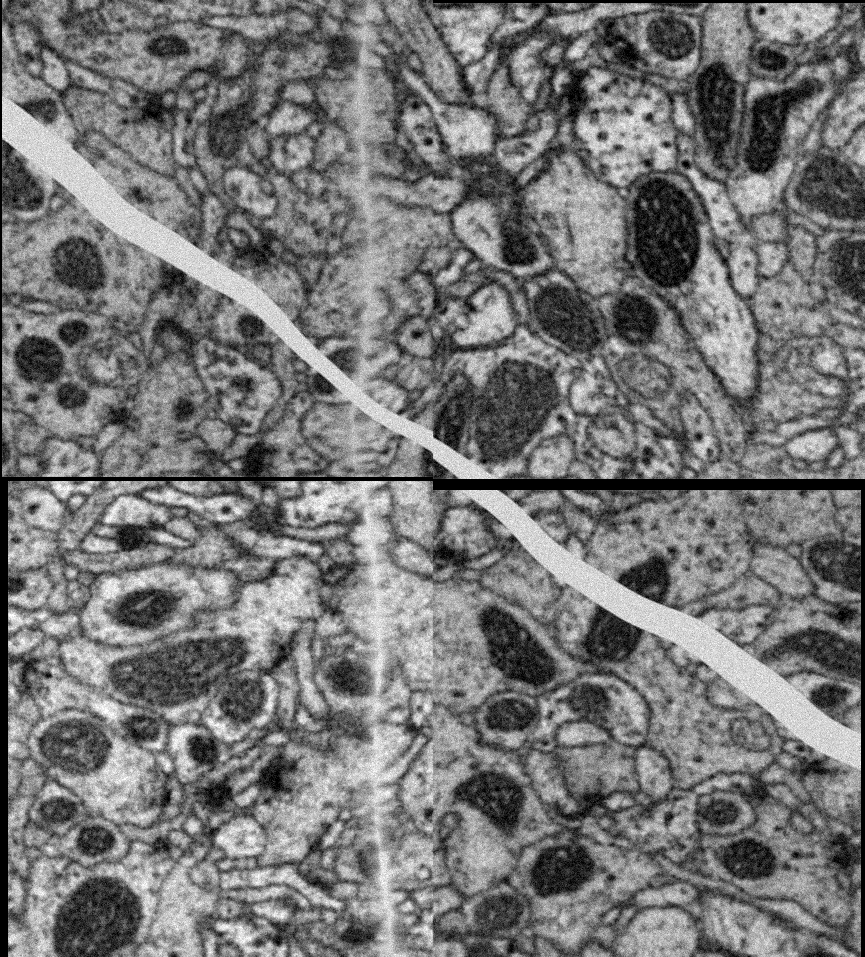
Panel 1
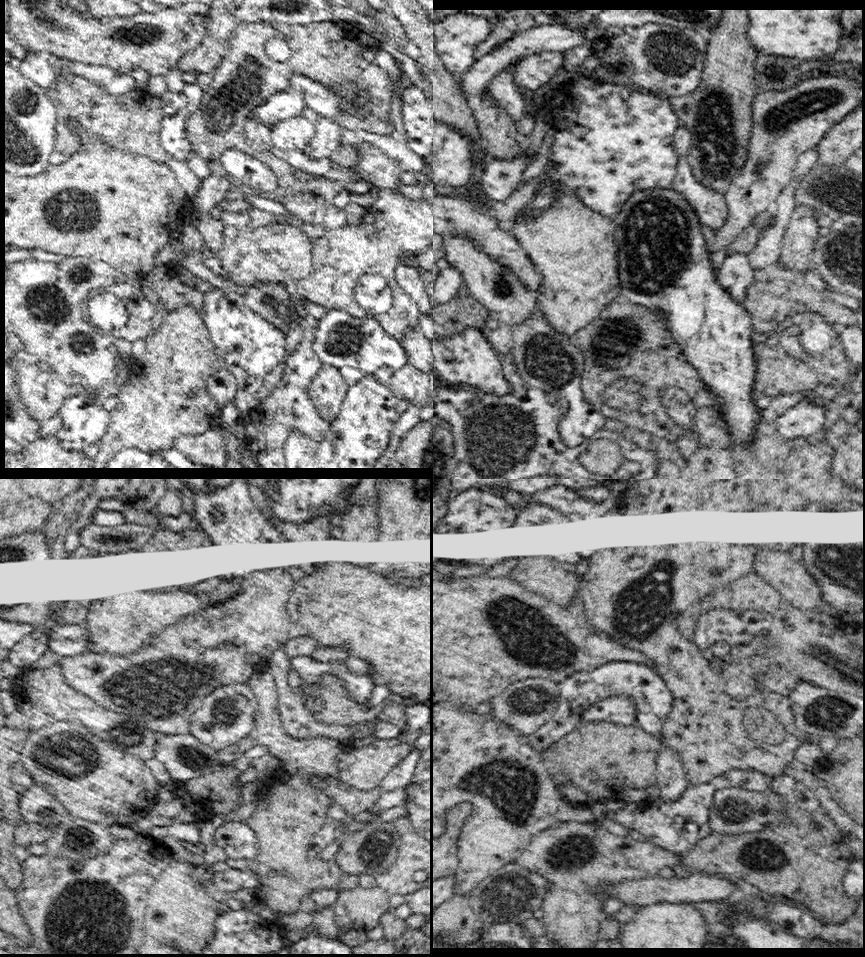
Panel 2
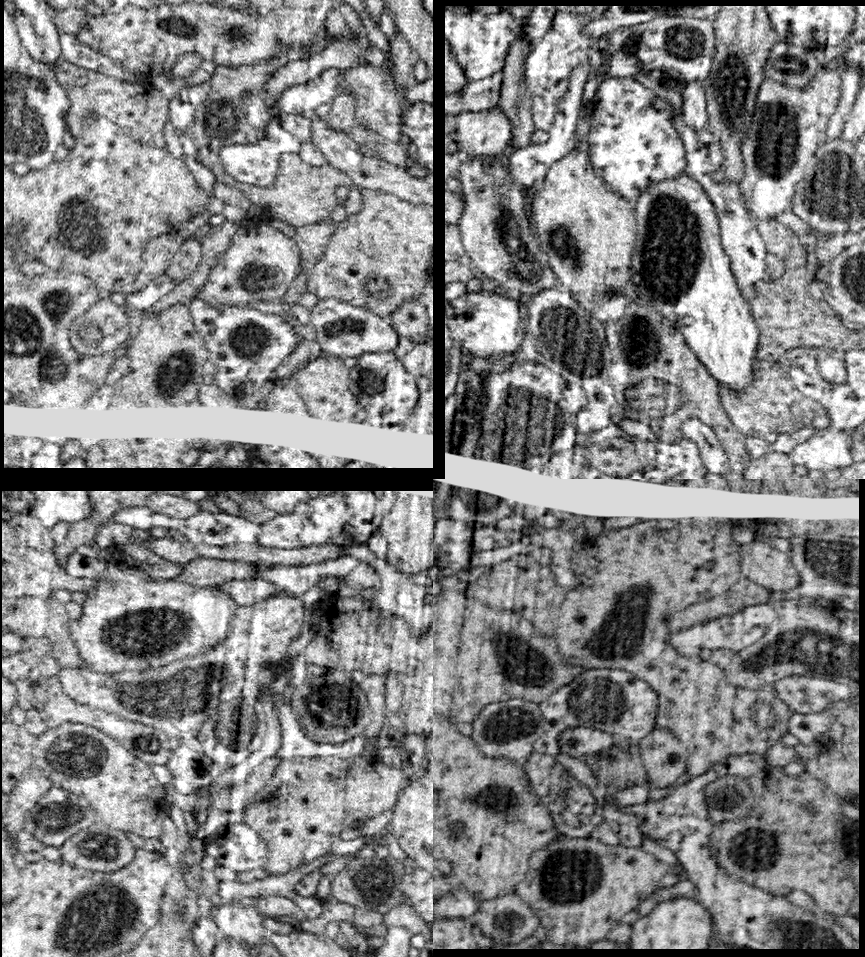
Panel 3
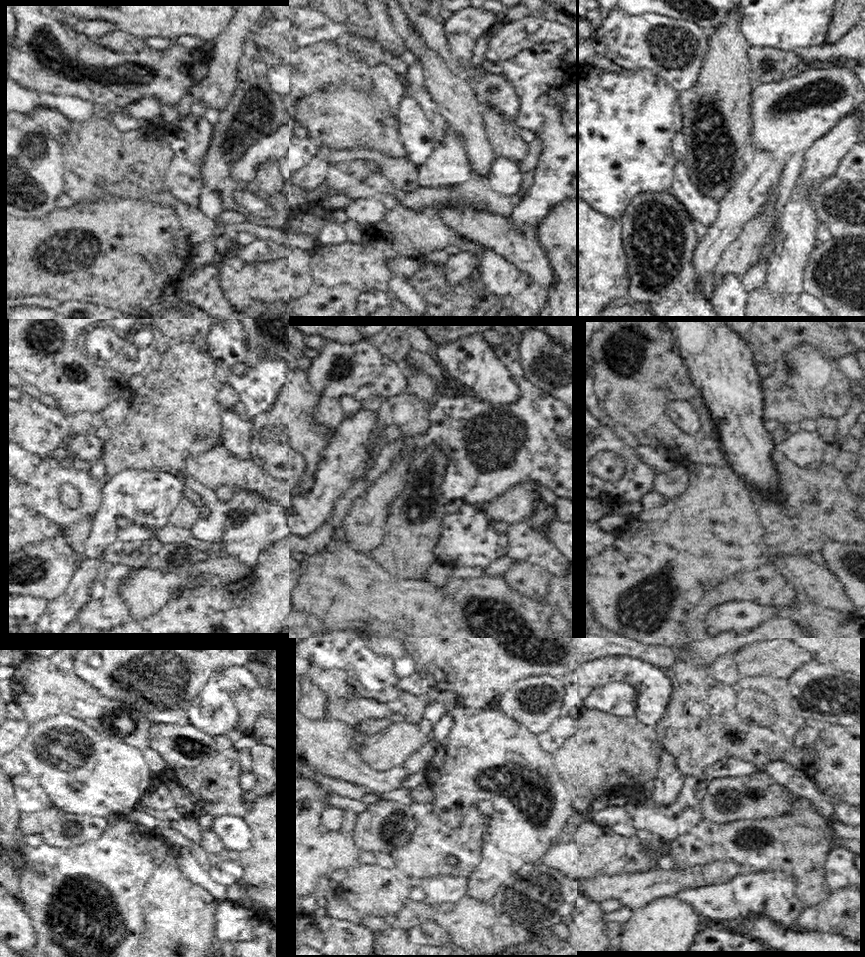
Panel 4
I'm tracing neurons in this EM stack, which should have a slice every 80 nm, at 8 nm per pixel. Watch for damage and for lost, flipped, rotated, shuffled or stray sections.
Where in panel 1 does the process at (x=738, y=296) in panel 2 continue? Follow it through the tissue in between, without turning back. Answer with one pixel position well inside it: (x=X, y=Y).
(x=724, y=220)

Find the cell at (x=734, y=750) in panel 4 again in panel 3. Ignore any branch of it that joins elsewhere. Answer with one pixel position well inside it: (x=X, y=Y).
(x=632, y=580)

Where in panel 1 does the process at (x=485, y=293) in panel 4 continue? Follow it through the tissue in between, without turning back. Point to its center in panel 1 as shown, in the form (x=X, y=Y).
(x=470, y=283)

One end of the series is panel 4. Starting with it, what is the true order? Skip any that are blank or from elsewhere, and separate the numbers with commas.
4, 2, 1, 3

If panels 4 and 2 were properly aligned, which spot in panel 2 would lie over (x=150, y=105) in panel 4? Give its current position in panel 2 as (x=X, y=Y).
(x=143, y=67)

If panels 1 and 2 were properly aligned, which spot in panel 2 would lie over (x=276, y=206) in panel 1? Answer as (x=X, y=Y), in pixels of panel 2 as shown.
(x=274, y=181)

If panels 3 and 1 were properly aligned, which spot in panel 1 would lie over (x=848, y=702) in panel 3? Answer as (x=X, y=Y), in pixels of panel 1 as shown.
(x=852, y=701)

